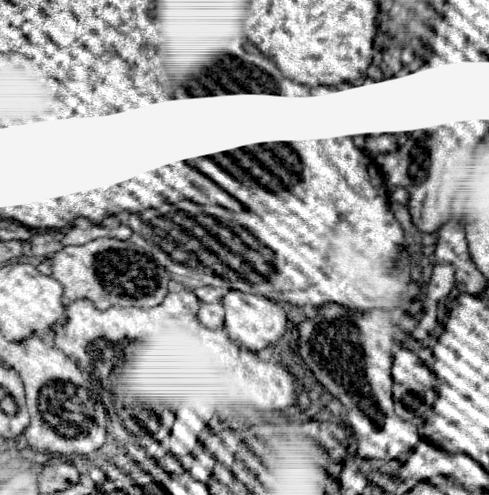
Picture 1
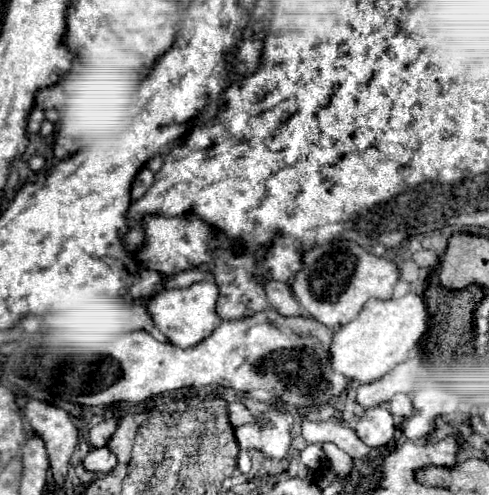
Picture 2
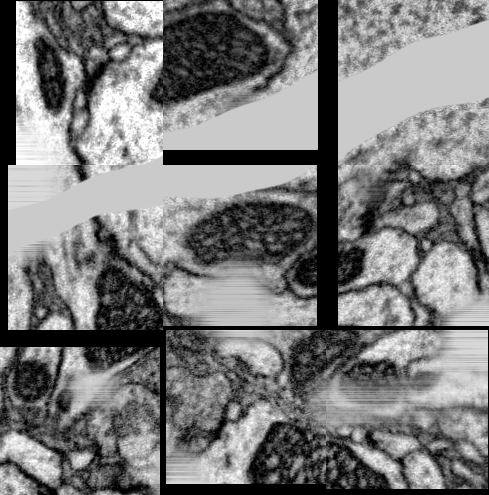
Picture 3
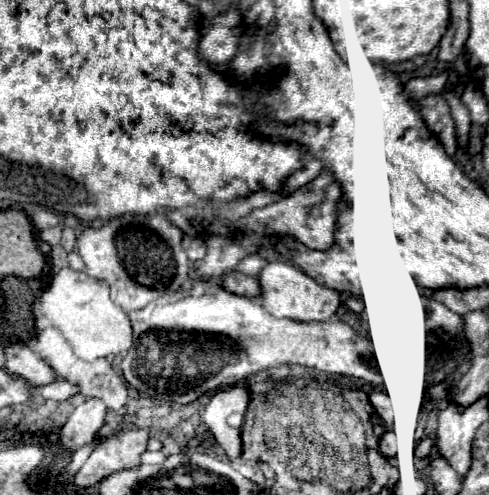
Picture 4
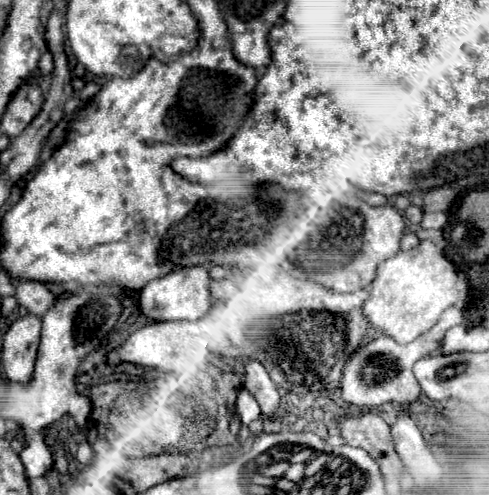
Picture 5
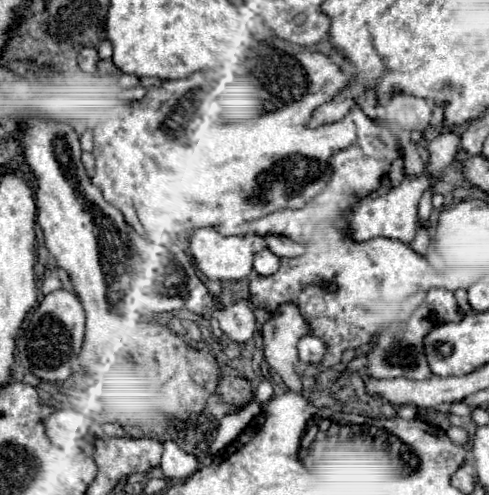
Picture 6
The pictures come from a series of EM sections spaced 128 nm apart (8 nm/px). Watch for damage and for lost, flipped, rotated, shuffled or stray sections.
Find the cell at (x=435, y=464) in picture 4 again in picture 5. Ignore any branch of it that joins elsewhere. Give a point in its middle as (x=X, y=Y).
(x=40, y=488)

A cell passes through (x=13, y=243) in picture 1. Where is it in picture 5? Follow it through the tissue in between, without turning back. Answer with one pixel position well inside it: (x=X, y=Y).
(x=432, y=220)

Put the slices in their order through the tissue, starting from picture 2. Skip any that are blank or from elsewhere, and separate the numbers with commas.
2, 4, 5, 1, 3, 6

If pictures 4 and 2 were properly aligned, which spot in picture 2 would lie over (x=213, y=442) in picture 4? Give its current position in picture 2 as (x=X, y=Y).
(x=267, y=454)

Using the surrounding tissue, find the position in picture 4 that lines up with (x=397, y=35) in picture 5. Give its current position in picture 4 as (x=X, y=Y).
(x=69, y=30)

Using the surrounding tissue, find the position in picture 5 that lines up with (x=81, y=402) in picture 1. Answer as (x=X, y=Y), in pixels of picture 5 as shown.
(x=364, y=362)

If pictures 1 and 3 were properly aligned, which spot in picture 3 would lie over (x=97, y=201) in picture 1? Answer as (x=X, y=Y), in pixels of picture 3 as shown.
(x=380, y=179)

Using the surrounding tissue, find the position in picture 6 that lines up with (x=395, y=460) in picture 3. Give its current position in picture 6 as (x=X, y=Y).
(x=431, y=435)

